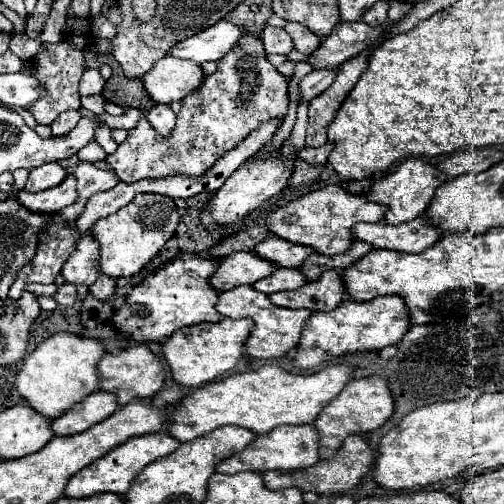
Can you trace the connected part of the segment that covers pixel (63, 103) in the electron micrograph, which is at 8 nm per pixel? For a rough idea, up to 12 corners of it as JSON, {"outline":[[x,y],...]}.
{"outline":[[71,36],[43,42],[29,66],[45,96],[27,108],[39,124],[79,108],[83,50]]}

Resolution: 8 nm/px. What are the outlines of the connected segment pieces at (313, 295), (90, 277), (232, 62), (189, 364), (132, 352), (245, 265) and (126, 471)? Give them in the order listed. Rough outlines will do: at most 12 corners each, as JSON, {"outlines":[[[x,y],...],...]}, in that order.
{"outlines":[[[339,270],[297,290],[275,292],[281,308],[329,312],[347,292]],[[85,234],[67,258],[65,282],[89,288],[99,276],[99,242]],[[243,32],[181,102],[103,162],[127,184],[201,176],[269,118],[289,80]],[[221,318],[163,342],[173,380],[197,388],[241,360],[251,320]],[[145,344],[105,354],[99,388],[119,406],[151,398],[163,364]],[[253,252],[221,258],[211,276],[217,292],[255,284],[277,266]],[[165,432],[129,438],[81,468],[67,498],[125,494],[139,470],[177,450]]]}

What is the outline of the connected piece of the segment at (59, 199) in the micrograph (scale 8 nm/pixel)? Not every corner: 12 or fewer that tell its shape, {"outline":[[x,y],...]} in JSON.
{"outline":[[75,176],[43,192],[19,192],[33,212],[59,212],[77,200]]}

